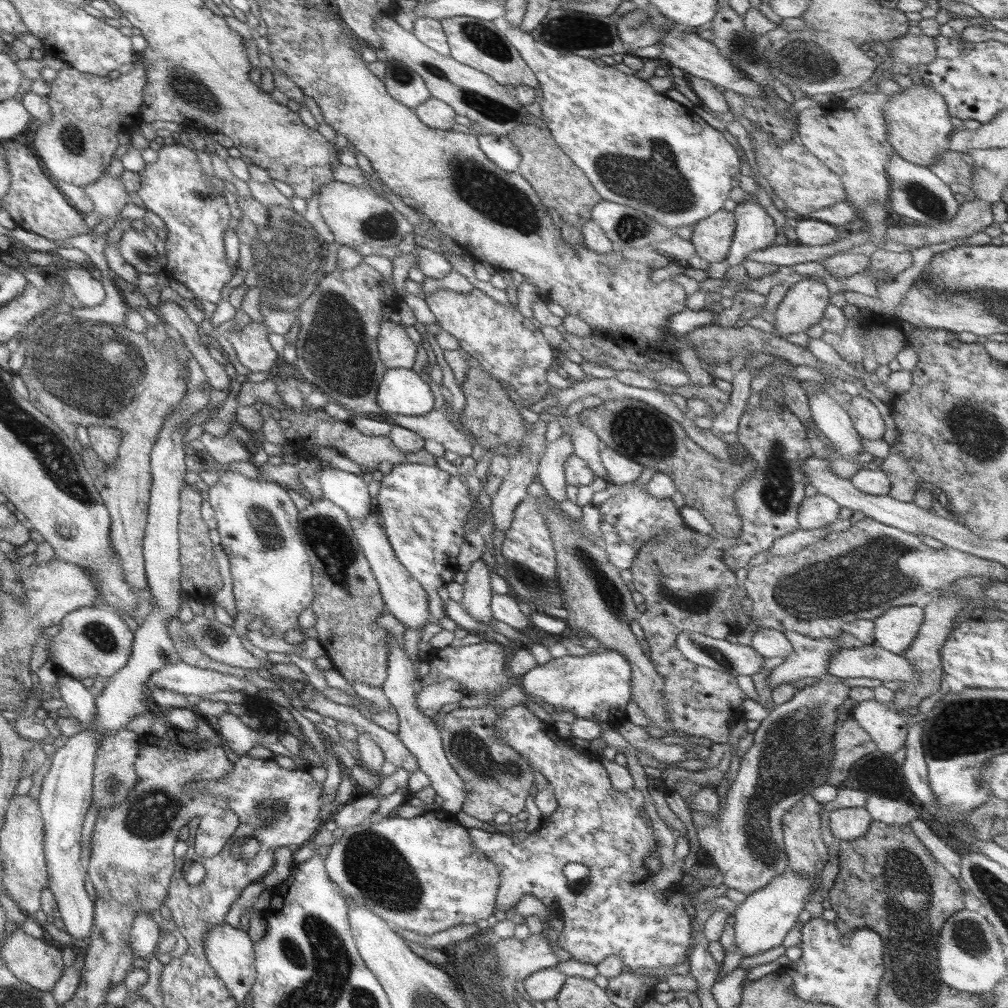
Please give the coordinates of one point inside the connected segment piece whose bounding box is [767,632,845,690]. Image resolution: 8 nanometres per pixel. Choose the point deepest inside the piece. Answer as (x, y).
(809, 658)

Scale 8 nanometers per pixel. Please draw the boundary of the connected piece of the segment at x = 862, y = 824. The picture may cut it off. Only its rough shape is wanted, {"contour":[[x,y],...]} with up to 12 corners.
{"contour":[[841,808],[829,814],[835,842],[861,838],[871,826],[865,808]]}

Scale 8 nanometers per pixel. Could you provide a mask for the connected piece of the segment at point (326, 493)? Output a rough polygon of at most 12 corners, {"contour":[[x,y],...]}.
{"contour":[[319,472],[321,498],[349,518],[369,514],[363,474]]}

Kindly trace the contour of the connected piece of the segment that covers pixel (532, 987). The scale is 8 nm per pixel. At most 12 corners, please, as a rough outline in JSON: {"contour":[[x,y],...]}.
{"contour":[[555,968],[533,972],[523,980],[531,1002],[557,996],[565,974]]}

